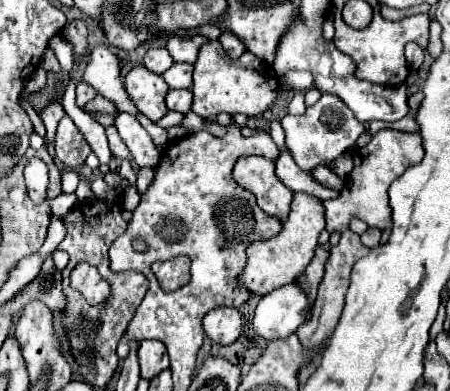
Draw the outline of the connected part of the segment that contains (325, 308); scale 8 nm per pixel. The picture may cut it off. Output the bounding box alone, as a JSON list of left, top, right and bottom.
[297,231,369,347]

